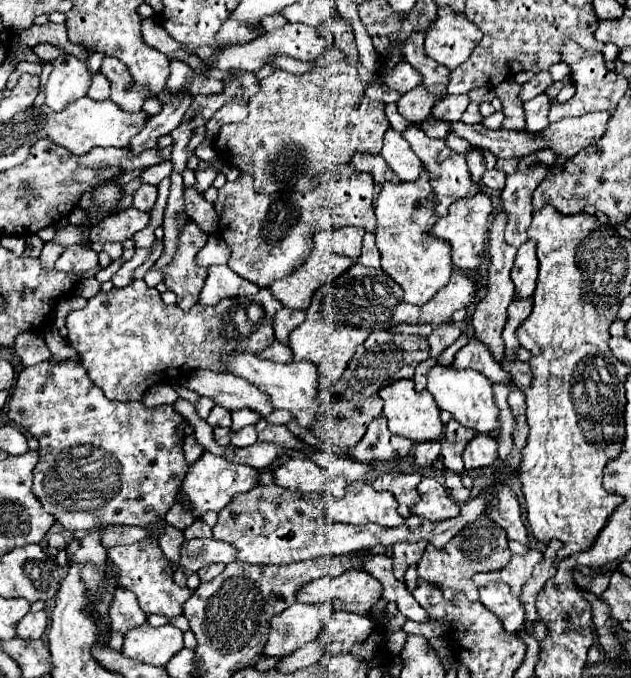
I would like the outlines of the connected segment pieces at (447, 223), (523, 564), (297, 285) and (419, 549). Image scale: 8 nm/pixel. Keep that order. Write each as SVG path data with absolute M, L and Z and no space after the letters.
M476 193L474 197L470 199L460 199L456 203L450 205L450 211L446 217L440 217L434 227L432 227L432 235L440 237L440 239L446 239L450 241L452 245L452 263L458 267L458 269L464 269L464 271L480 271L482 263L486 261L484 259L484 249L486 249L486 243L488 243L488 229L490 229L490 221L494 217L494 205L492 205L492 199L486 195L486 193Z
M530 549L526 555L512 555L510 563L500 571L488 573L488 579L490 581L502 581L502 583L510 585L512 595L520 597L522 585L532 575L534 565L538 565L540 561L542 561L542 553L538 549Z
M320 231L320 233L314 237L314 249L312 249L310 257L308 257L294 273L290 273L290 275L284 277L284 279L274 281L274 283L268 287L268 289L274 293L274 297L276 297L284 307L300 309L300 311L308 309L310 299L312 299L312 293L314 293L318 287L322 287L322 285L330 283L332 279L336 279L340 273L344 273L344 271L354 263L354 261L350 261L348 257L342 257L342 255L332 253L330 247L328 247L322 239L328 239L328 231Z
M418 541L418 543L398 543L394 545L394 575L398 579L404 579L404 571L410 565L416 565L420 561L420 557L424 555L426 549L426 541Z

